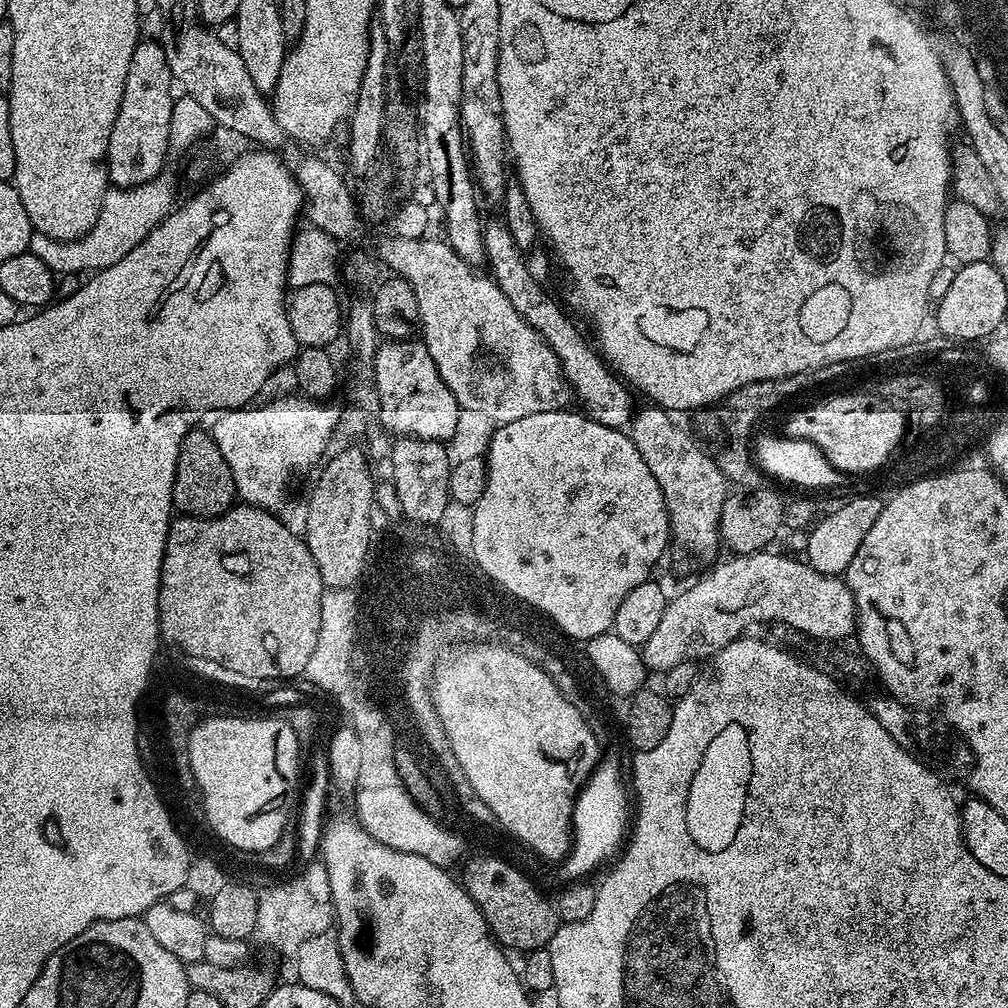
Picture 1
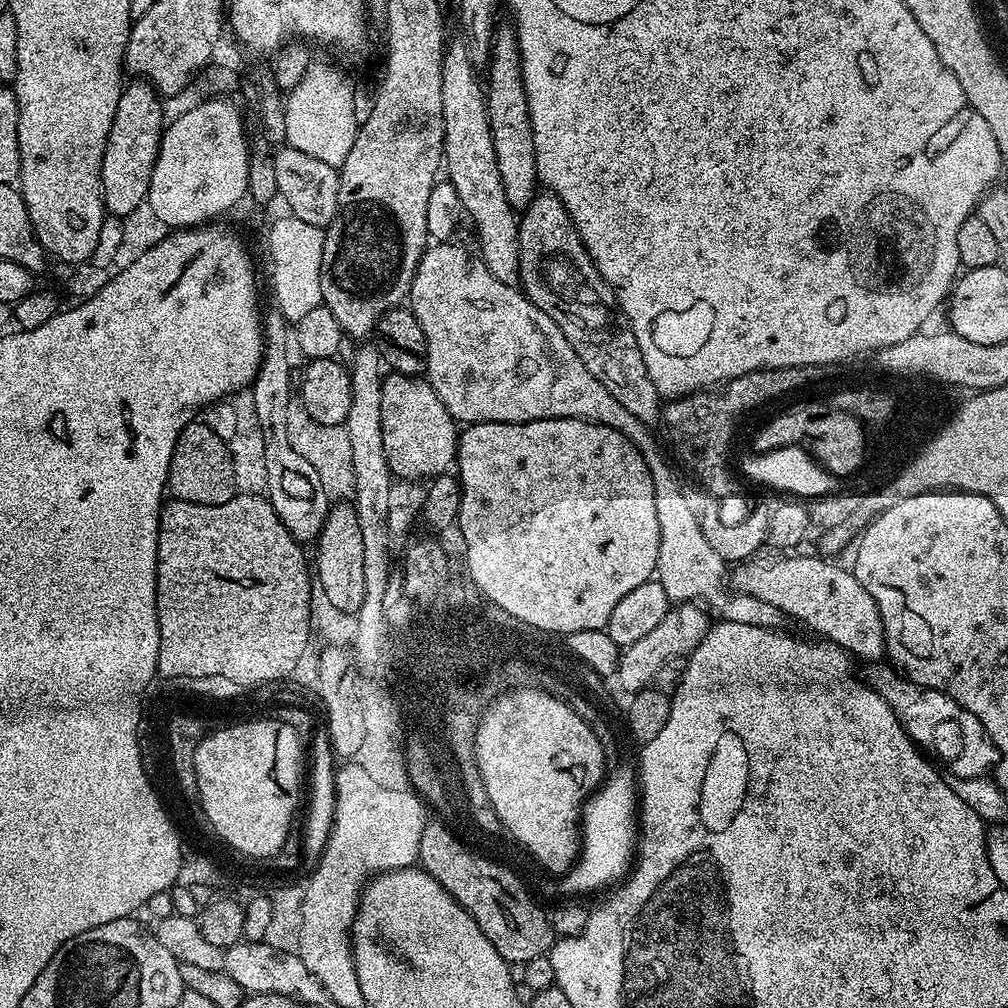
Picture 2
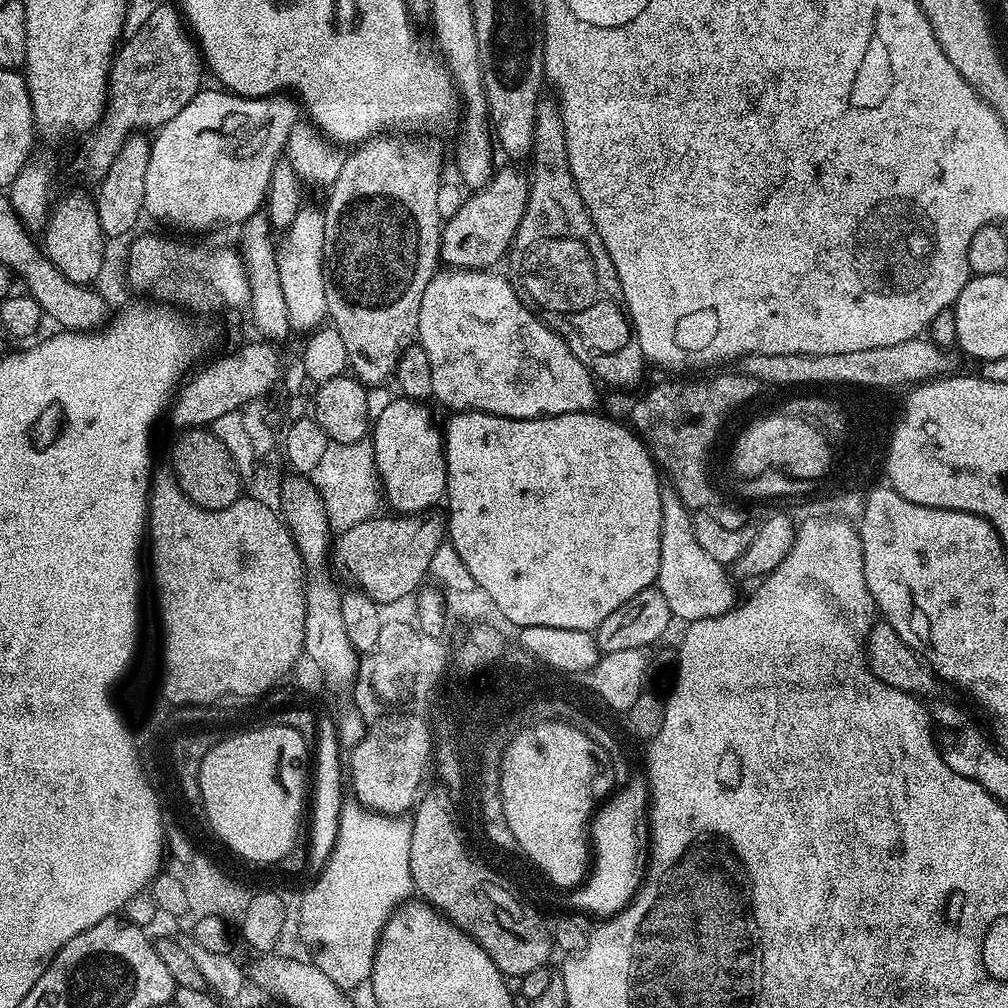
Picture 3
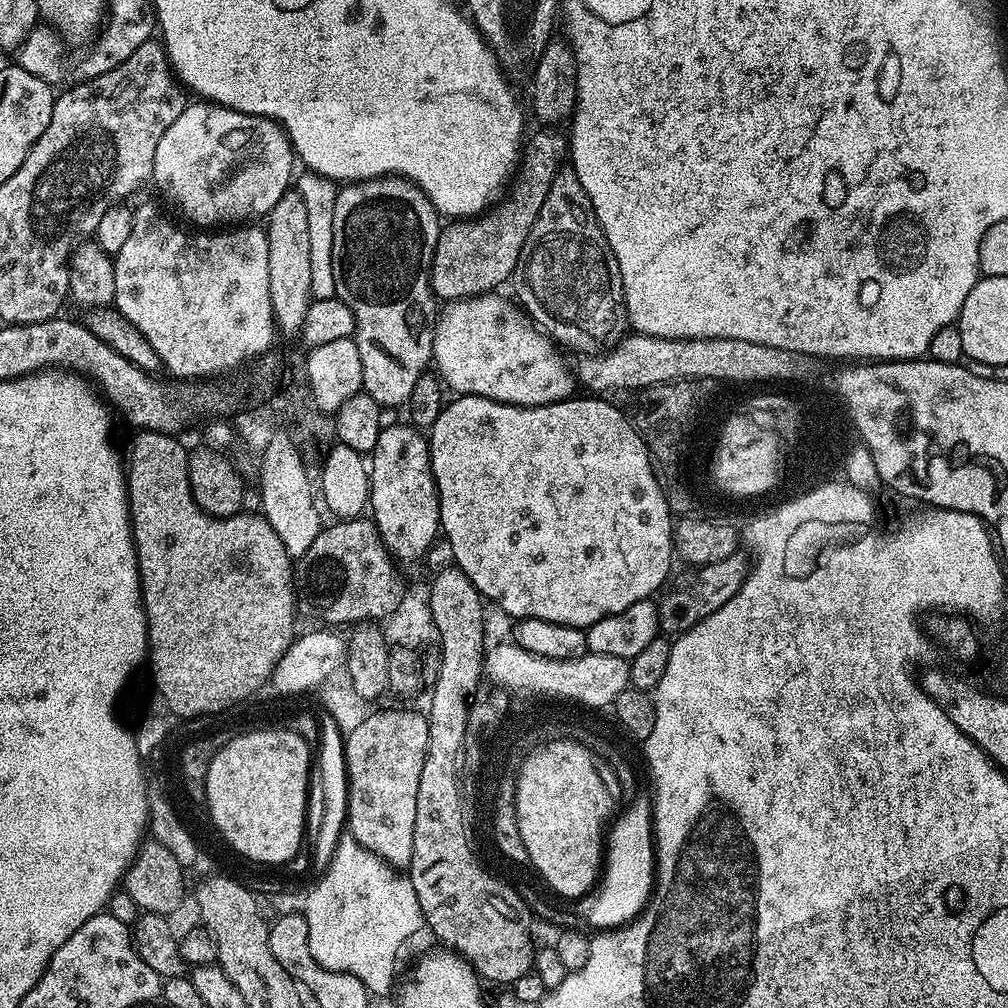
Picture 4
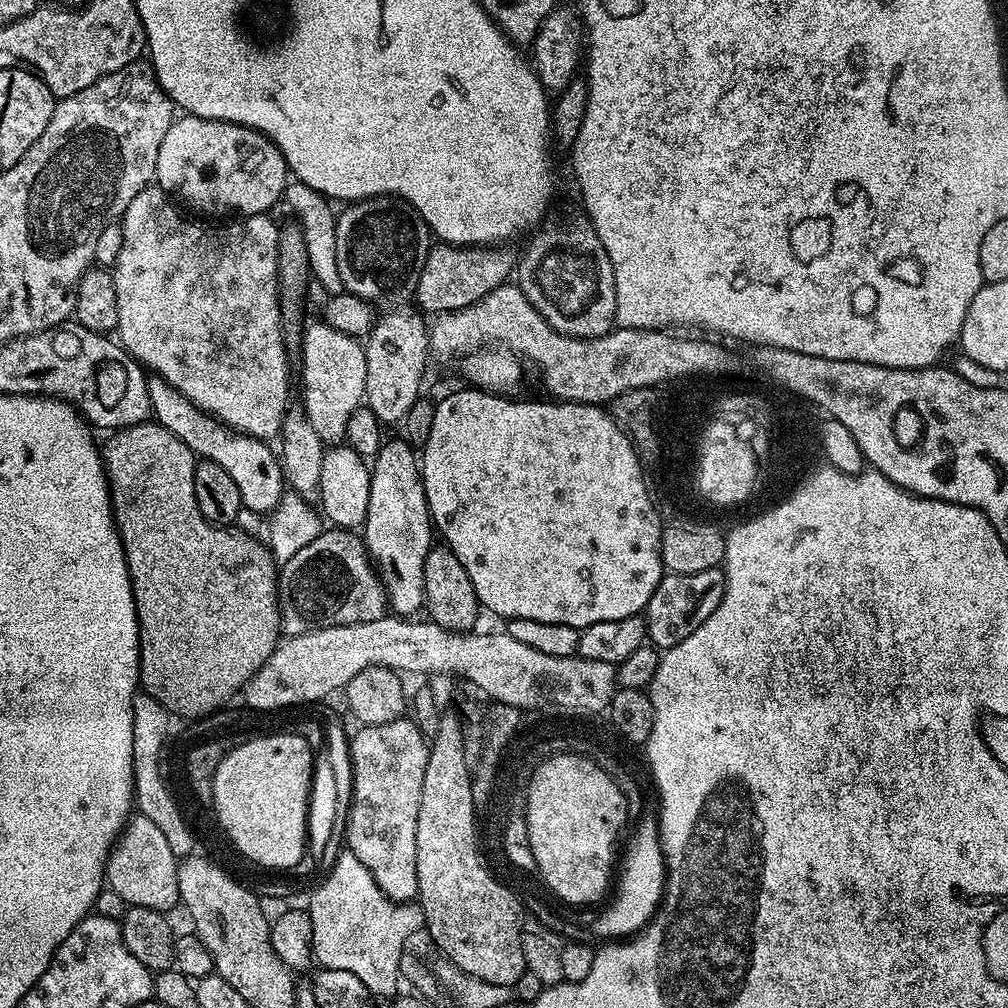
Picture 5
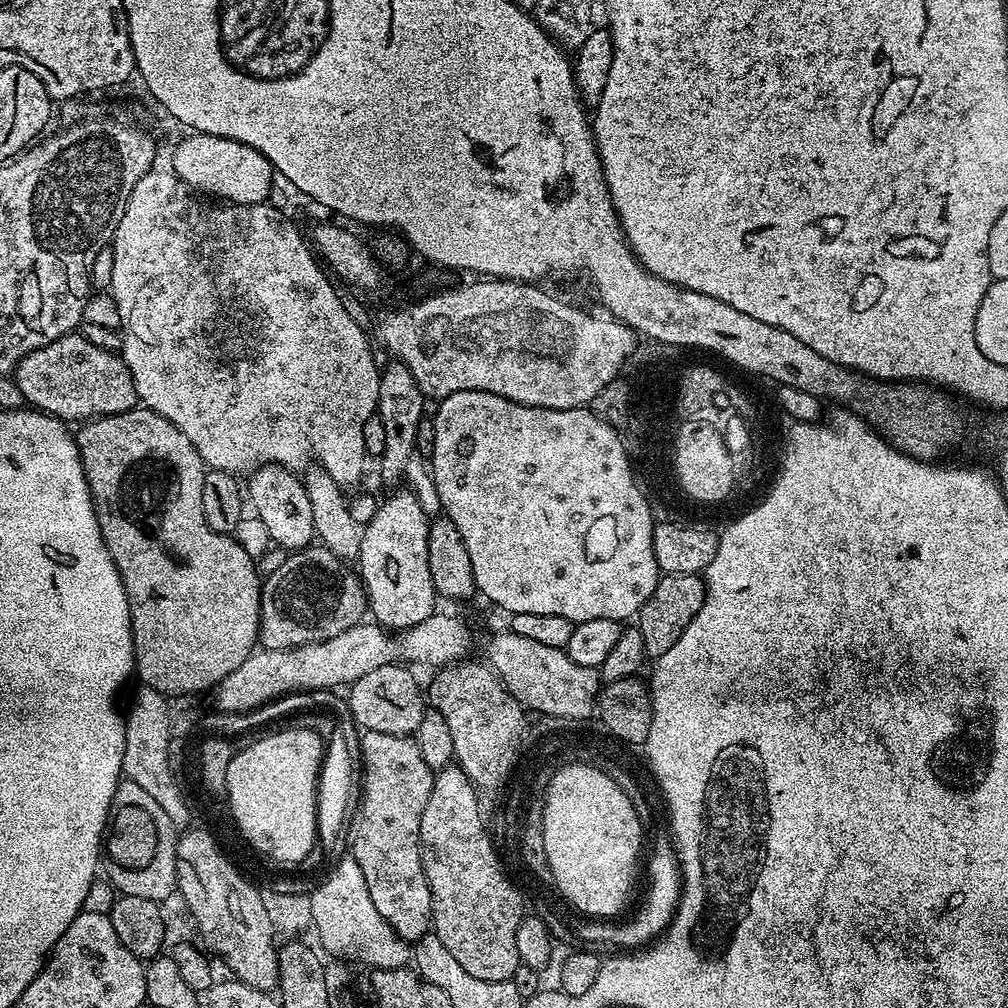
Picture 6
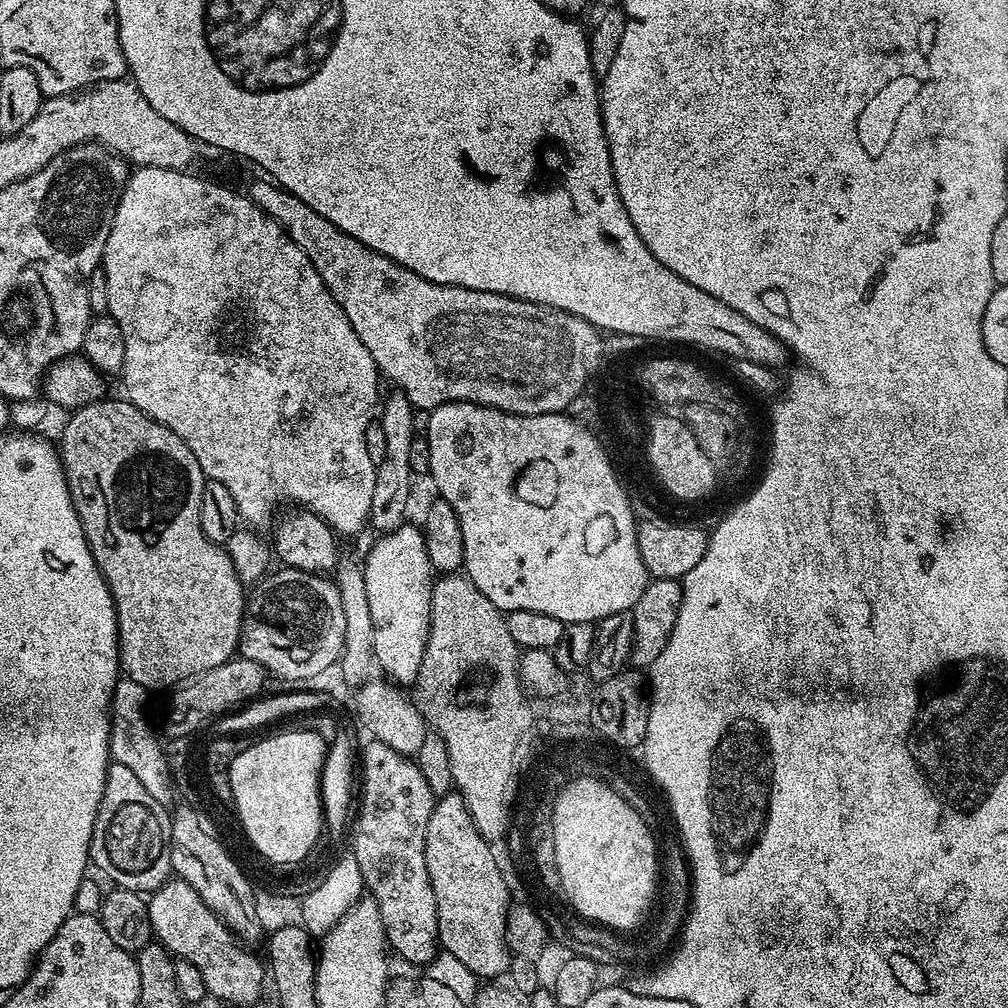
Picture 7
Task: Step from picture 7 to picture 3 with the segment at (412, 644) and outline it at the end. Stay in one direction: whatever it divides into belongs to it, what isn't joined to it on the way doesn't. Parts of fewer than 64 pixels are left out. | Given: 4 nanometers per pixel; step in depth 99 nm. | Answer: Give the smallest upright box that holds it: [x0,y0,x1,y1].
[370,398,448,514]

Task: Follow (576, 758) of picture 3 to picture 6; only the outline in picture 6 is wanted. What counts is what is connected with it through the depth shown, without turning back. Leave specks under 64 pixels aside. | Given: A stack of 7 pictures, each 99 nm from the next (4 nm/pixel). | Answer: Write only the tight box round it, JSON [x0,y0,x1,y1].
[541,768,642,913]

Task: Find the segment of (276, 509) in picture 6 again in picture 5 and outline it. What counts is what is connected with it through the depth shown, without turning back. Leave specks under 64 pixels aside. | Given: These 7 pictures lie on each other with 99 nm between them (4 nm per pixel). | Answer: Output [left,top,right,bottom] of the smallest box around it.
[150,375,286,514]

